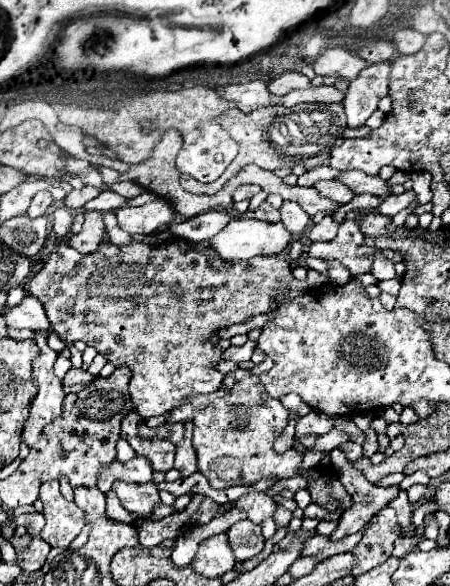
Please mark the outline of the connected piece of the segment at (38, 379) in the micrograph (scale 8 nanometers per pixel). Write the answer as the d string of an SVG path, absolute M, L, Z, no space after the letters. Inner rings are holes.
M35 332L35 342L41 348L41 354L33 362L33 382L37 384L37 396L31 402L29 418L21 432L21 440L27 446L39 442L43 428L49 422L55 422L63 412L63 384L53 372L57 352L47 346L47 332Z

